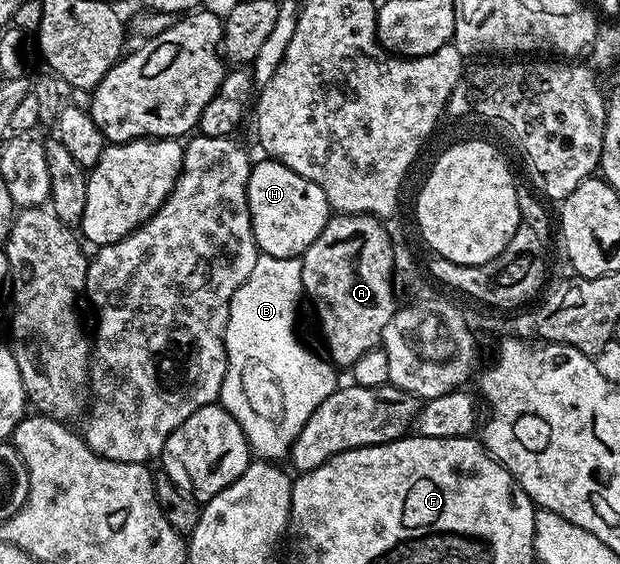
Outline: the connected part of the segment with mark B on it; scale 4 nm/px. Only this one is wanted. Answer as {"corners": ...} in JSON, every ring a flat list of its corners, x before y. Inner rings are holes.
{"corners":[[260,254,257,264,253,264,253,272,249,272,249,280,245,280,245,284,233,292,223,337,227,371,221,384,218,405,225,407,229,416,241,424,241,432,245,432,252,455,256,459,274,463,290,455,297,436,301,436,301,428,305,428,305,420,309,420,309,416,313,416,313,412,317,412,317,408,321,408,323,401,337,388,336,369,322,357,319,359,313,351,306,350,302,340,295,335,295,313,299,310,299,298,301,302,304,297,302,267,299,258]]}

